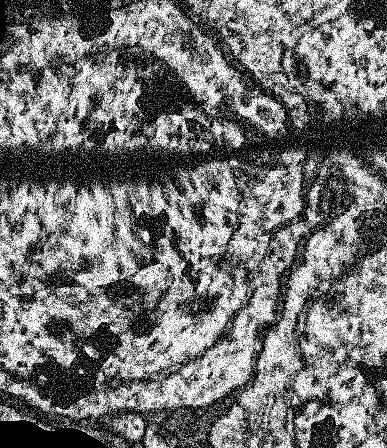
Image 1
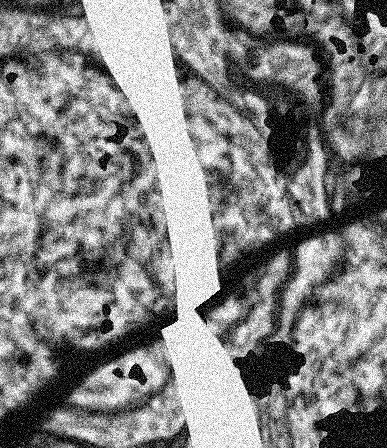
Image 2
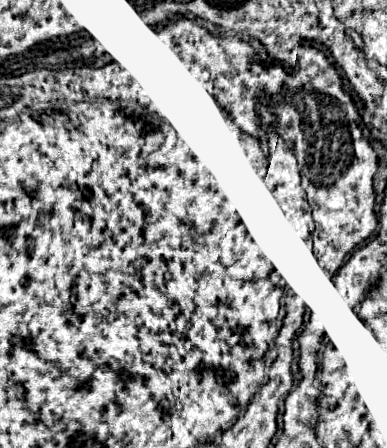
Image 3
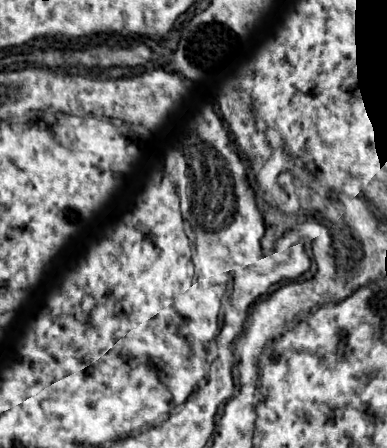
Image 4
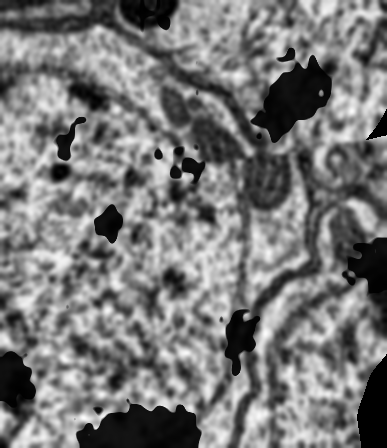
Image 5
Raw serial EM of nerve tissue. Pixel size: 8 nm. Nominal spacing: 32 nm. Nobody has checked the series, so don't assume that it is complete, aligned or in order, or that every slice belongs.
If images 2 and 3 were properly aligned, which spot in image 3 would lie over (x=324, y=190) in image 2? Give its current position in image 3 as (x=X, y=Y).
(x=374, y=192)

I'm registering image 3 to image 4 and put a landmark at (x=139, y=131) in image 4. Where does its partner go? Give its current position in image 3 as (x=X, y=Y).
(x=133, y=106)

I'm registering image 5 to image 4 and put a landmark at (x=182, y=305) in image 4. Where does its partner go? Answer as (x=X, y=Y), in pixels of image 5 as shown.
(x=203, y=309)

